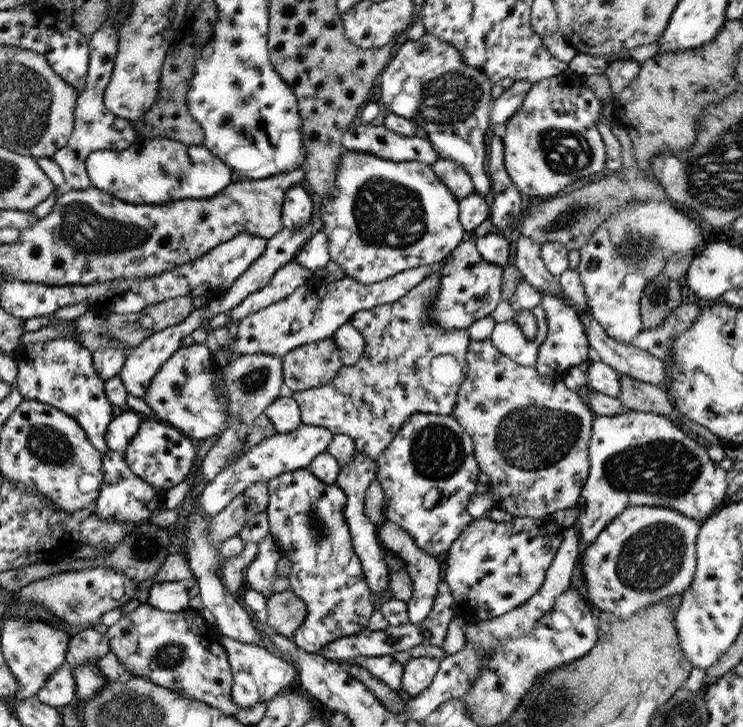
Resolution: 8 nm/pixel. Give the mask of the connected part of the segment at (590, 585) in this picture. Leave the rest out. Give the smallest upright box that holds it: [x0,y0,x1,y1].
[580,506,700,618]

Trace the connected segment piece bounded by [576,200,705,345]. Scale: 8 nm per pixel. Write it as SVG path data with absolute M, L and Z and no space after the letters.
M629 201L625 207L619 209L618 214L603 221L587 239L585 245L579 247L580 262L576 268L582 285L586 304L590 314L597 320L597 324L610 338L619 343L630 345L641 332L640 299L645 286L656 275L659 275L665 262L675 261L675 258L697 254L705 241L701 235L701 228L693 218L687 216L686 211L669 201Z

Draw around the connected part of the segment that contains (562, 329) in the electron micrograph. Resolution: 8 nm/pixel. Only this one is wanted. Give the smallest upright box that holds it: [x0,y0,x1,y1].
[533,294,588,381]

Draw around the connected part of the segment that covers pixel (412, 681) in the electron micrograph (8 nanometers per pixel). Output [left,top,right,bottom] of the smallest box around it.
[401,656,439,697]

